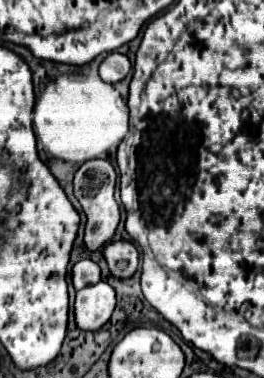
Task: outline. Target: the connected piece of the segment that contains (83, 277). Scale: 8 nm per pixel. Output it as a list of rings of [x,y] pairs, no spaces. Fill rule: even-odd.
[[[80,260],[72,268],[72,284],[76,290],[82,290],[84,286],[100,282],[100,268],[92,260]]]

